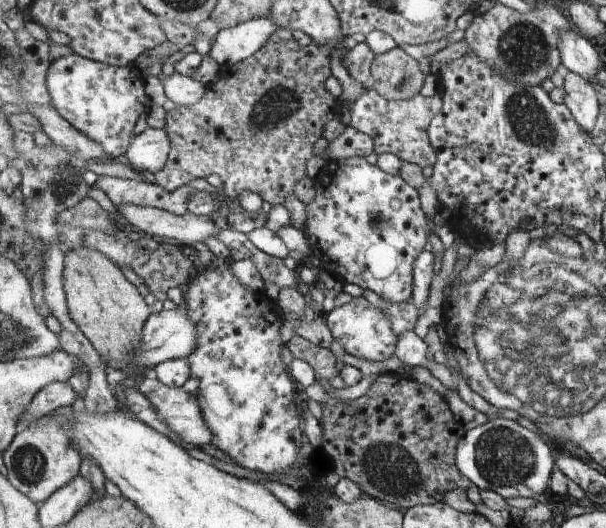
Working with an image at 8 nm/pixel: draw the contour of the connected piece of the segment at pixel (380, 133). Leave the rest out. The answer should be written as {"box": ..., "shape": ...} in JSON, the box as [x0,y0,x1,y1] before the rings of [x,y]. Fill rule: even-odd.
{"box":[350,87,443,167],"shape":[[[374,87],[367,90],[351,107],[350,125],[374,139],[375,153],[397,154],[404,162],[423,167],[434,167],[438,155],[429,137],[432,119],[443,109],[443,92],[438,90],[433,96],[417,94],[408,100],[388,100]]]}

